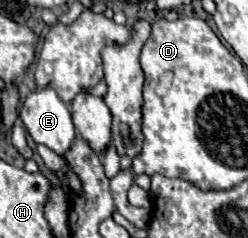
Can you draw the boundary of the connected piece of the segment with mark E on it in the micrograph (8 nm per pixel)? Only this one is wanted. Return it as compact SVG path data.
M52 87L34 89L24 99L18 117L36 143L44 143L60 155L68 151L76 137L70 107L56 95Z

